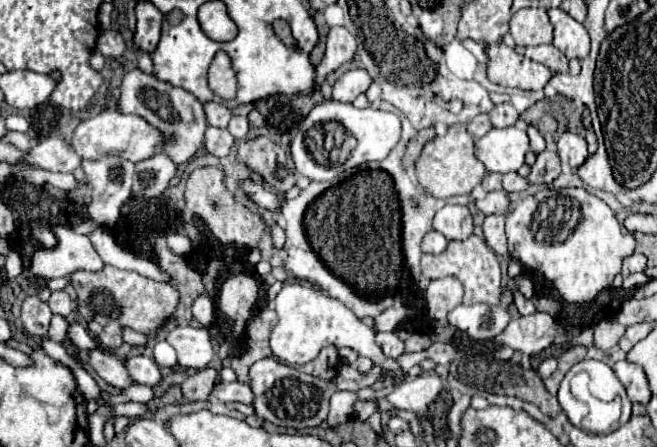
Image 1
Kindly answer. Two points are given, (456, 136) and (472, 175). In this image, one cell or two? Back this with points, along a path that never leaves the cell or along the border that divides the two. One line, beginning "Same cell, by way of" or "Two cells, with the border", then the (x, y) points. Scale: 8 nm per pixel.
Same cell, by way of (463, 156)

